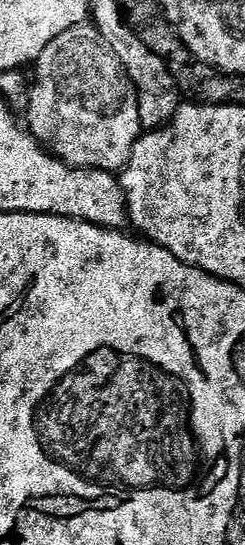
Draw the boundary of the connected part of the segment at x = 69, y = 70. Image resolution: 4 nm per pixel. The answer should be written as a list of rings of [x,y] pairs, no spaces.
[[[92,25],[73,27],[53,39],[33,67],[30,99],[24,112],[30,134],[50,154],[63,159],[70,167],[91,167],[111,173],[125,169],[136,141],[144,134],[144,128],[140,121],[138,91],[134,88],[132,77],[128,77],[128,69],[120,65],[120,57],[116,57],[112,45],[108,45],[108,41],[104,41]]]

